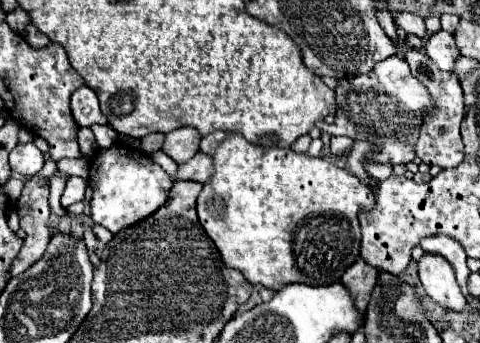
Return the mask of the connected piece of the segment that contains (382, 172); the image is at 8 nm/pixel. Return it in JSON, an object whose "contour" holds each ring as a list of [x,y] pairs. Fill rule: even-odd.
{"contour":[[[364,160],[364,168],[366,172],[376,178],[376,180],[386,180],[390,174],[392,174],[392,164],[386,162],[386,164],[380,164],[380,162],[370,162],[370,160]]]}

